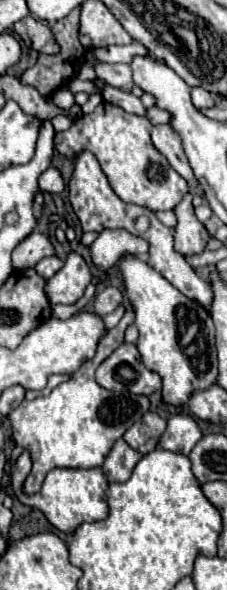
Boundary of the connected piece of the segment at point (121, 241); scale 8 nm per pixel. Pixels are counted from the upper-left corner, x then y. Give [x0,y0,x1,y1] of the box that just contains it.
[90,228,148,270]

